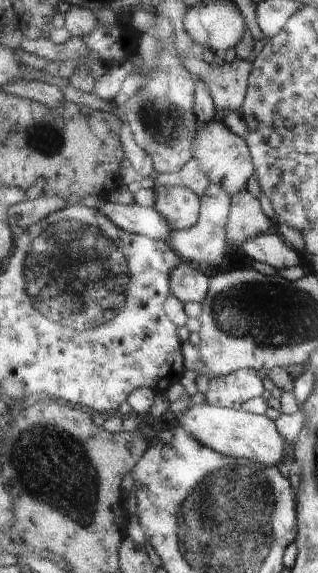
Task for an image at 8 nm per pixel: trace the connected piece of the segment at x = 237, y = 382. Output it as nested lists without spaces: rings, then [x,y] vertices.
[[[250,368],[239,369],[239,371],[235,371],[230,375],[222,375],[215,376],[211,379],[209,375],[207,376],[210,380],[210,388],[207,393],[203,393],[206,397],[206,401],[208,404],[213,406],[222,406],[227,408],[243,408],[243,405],[246,402],[251,401],[251,399],[263,397],[263,393],[265,393],[265,385],[263,385],[263,372],[259,372]]]

